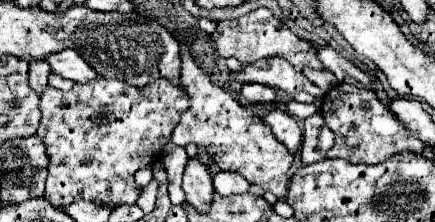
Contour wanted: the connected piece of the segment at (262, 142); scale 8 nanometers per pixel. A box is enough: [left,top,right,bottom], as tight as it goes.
[172,41,294,199]

